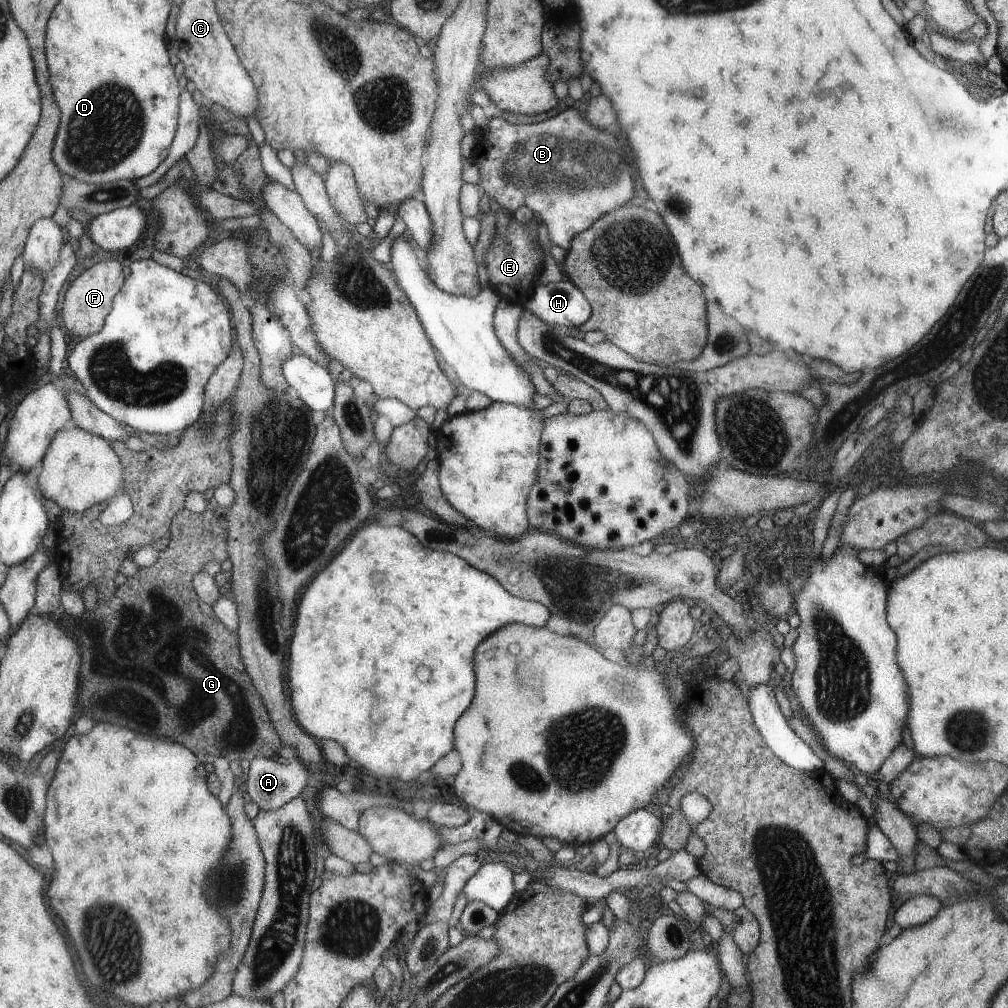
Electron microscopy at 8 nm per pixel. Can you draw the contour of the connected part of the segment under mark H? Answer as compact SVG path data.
M570 279L534 285L523 305L549 325L579 328L591 318L590 301Z

